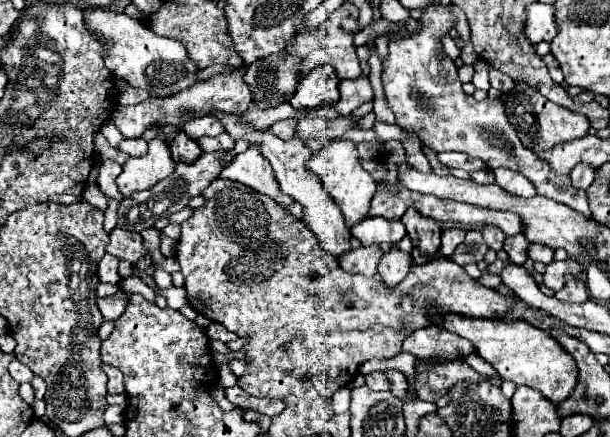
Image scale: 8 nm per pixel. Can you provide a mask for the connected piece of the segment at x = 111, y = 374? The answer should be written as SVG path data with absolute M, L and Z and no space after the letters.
M103 364L101 368L107 374L107 390L109 390L109 394L125 392L125 388L123 388L123 374L117 368L111 368L109 364Z

